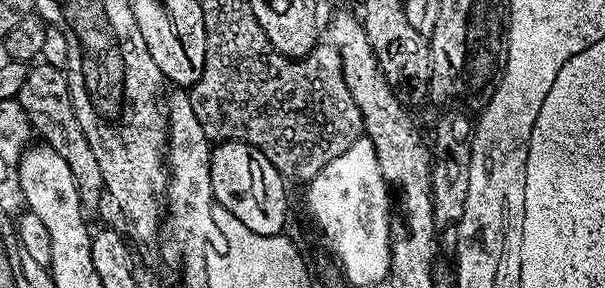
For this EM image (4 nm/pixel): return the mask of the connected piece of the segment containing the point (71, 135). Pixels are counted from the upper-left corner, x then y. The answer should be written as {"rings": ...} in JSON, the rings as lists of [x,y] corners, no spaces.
{"rings":[[[37,62],[30,67],[27,74],[27,82],[23,82],[23,90],[19,90],[16,100],[21,103],[21,109],[27,114],[29,127],[34,133],[37,132],[42,141],[49,145],[63,162],[75,174],[75,186],[79,190],[81,206],[86,213],[93,211],[101,204],[101,196],[105,192],[103,182],[103,170],[99,170],[99,161],[91,146],[87,146],[87,138],[83,138],[83,130],[75,118],[75,110],[69,93],[69,78],[62,69],[51,66],[44,62]]]}

